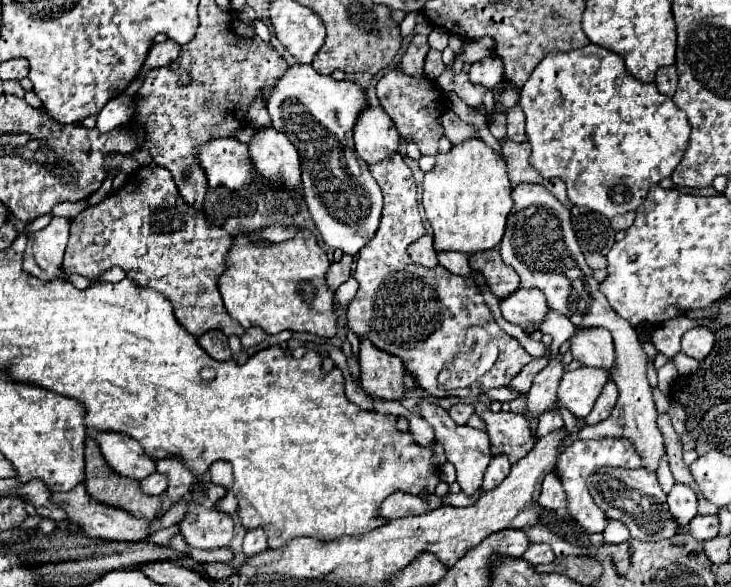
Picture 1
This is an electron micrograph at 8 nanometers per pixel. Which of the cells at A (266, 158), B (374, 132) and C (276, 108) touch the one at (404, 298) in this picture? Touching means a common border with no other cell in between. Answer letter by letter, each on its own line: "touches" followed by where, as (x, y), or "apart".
A: apart
B: touches (382, 158)
C: touches (382, 208)

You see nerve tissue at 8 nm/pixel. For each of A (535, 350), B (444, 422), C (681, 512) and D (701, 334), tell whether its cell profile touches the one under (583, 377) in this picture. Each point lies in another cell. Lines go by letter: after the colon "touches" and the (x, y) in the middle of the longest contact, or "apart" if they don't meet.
A: apart
B: apart
C: apart
D: apart

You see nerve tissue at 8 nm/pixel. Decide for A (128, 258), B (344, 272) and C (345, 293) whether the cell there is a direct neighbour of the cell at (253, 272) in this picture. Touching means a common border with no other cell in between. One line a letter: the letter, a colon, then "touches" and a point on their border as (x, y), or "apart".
A: touches (220, 292)
B: touches (326, 280)
C: touches (335, 299)

